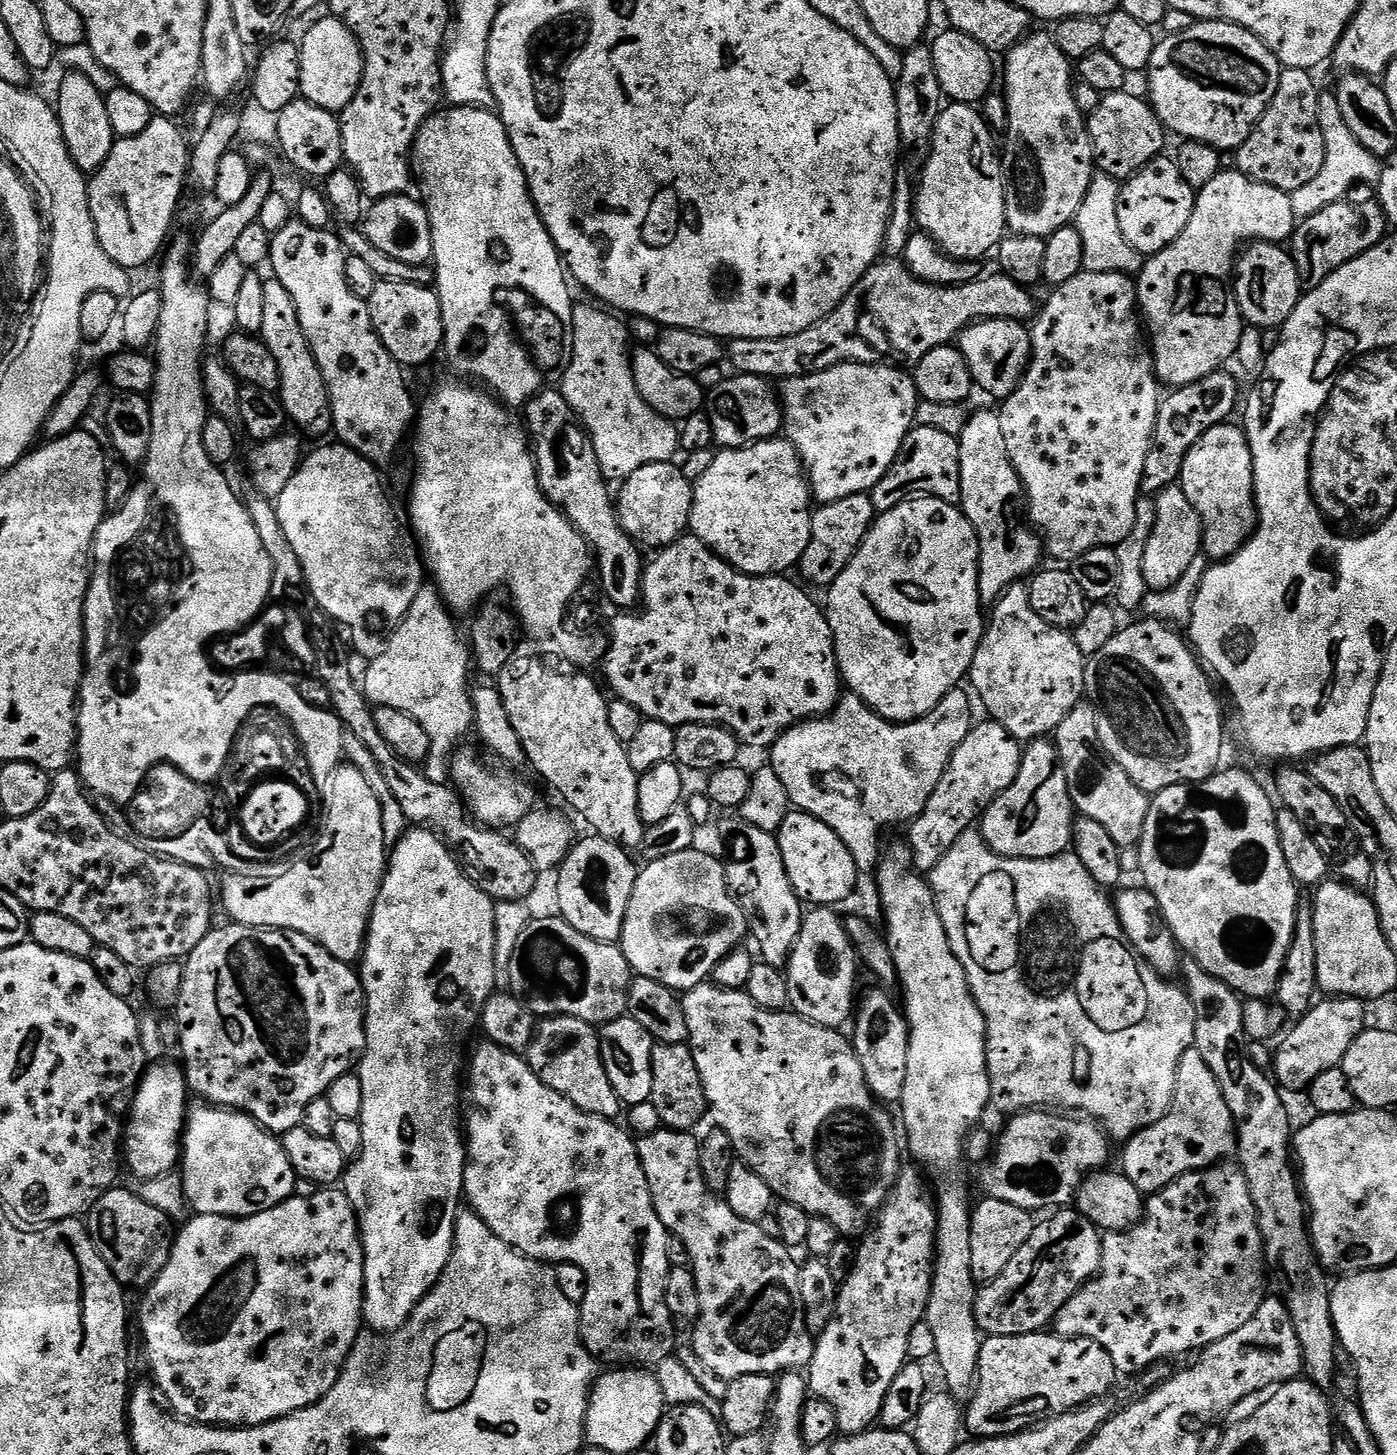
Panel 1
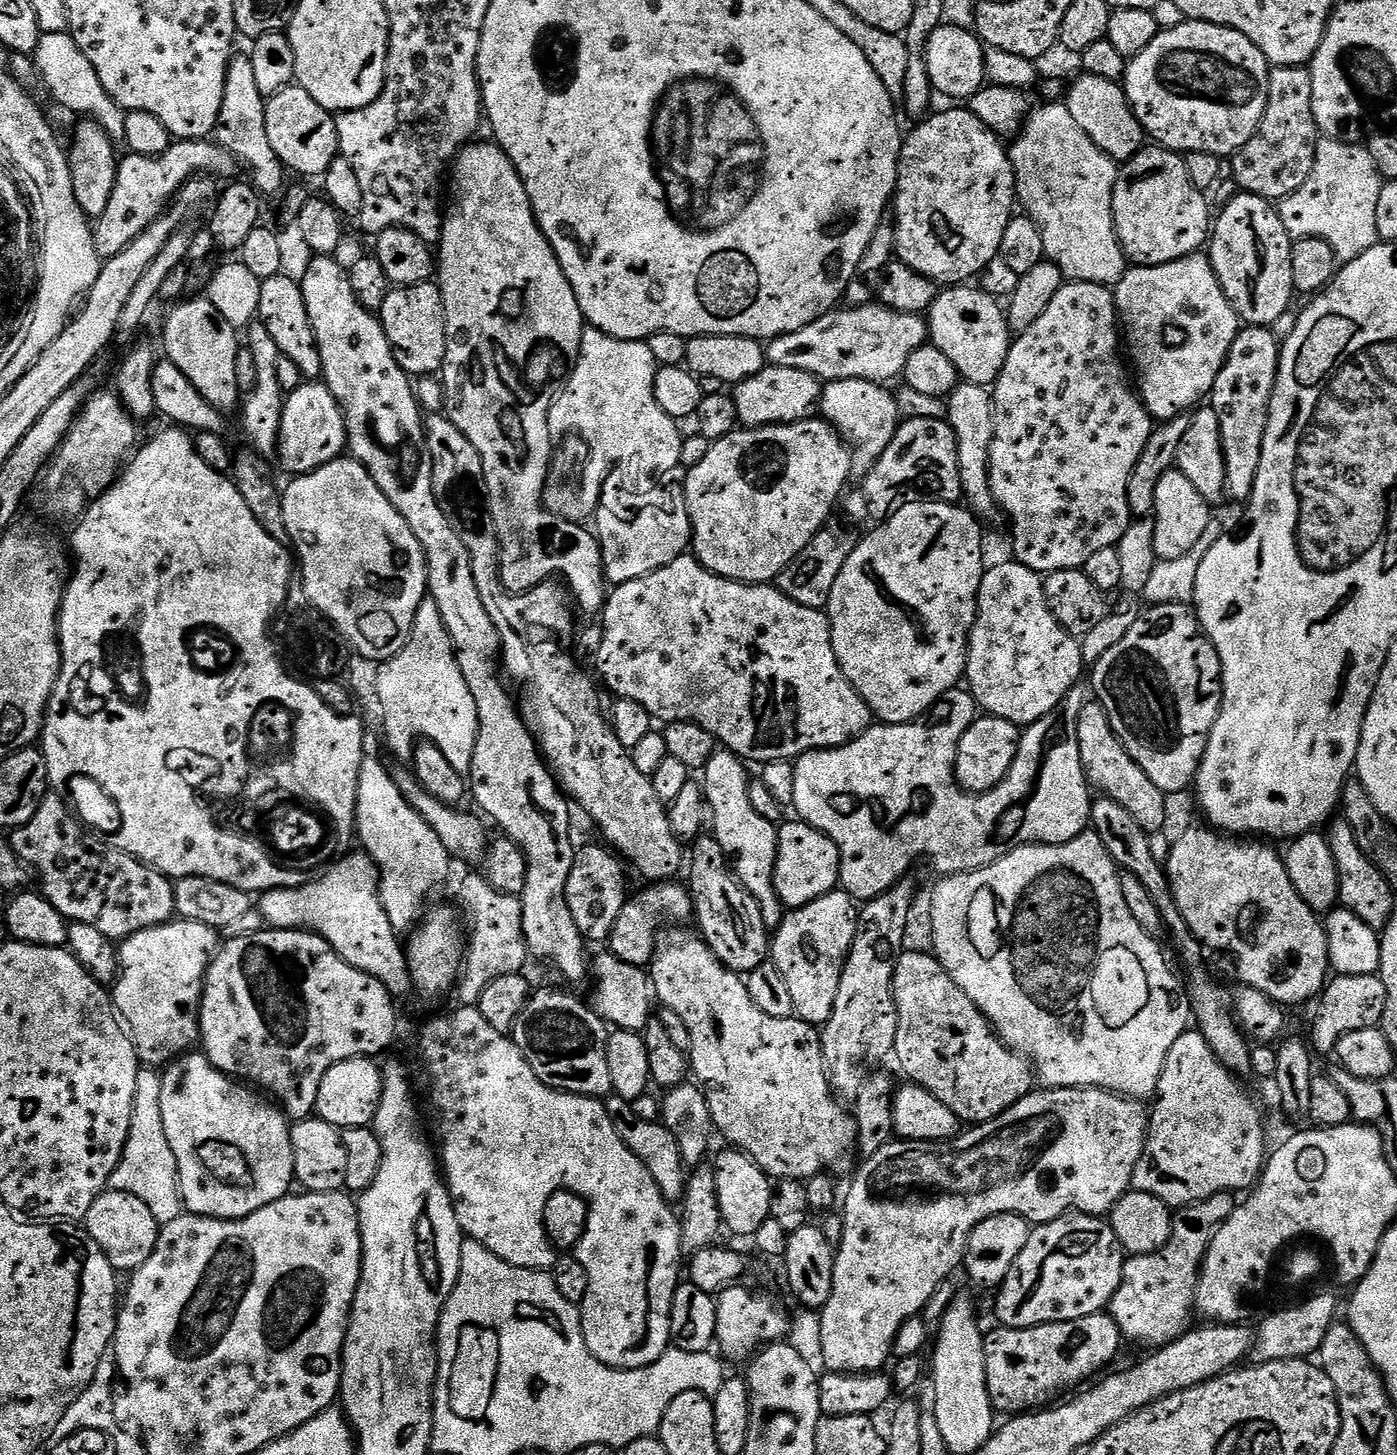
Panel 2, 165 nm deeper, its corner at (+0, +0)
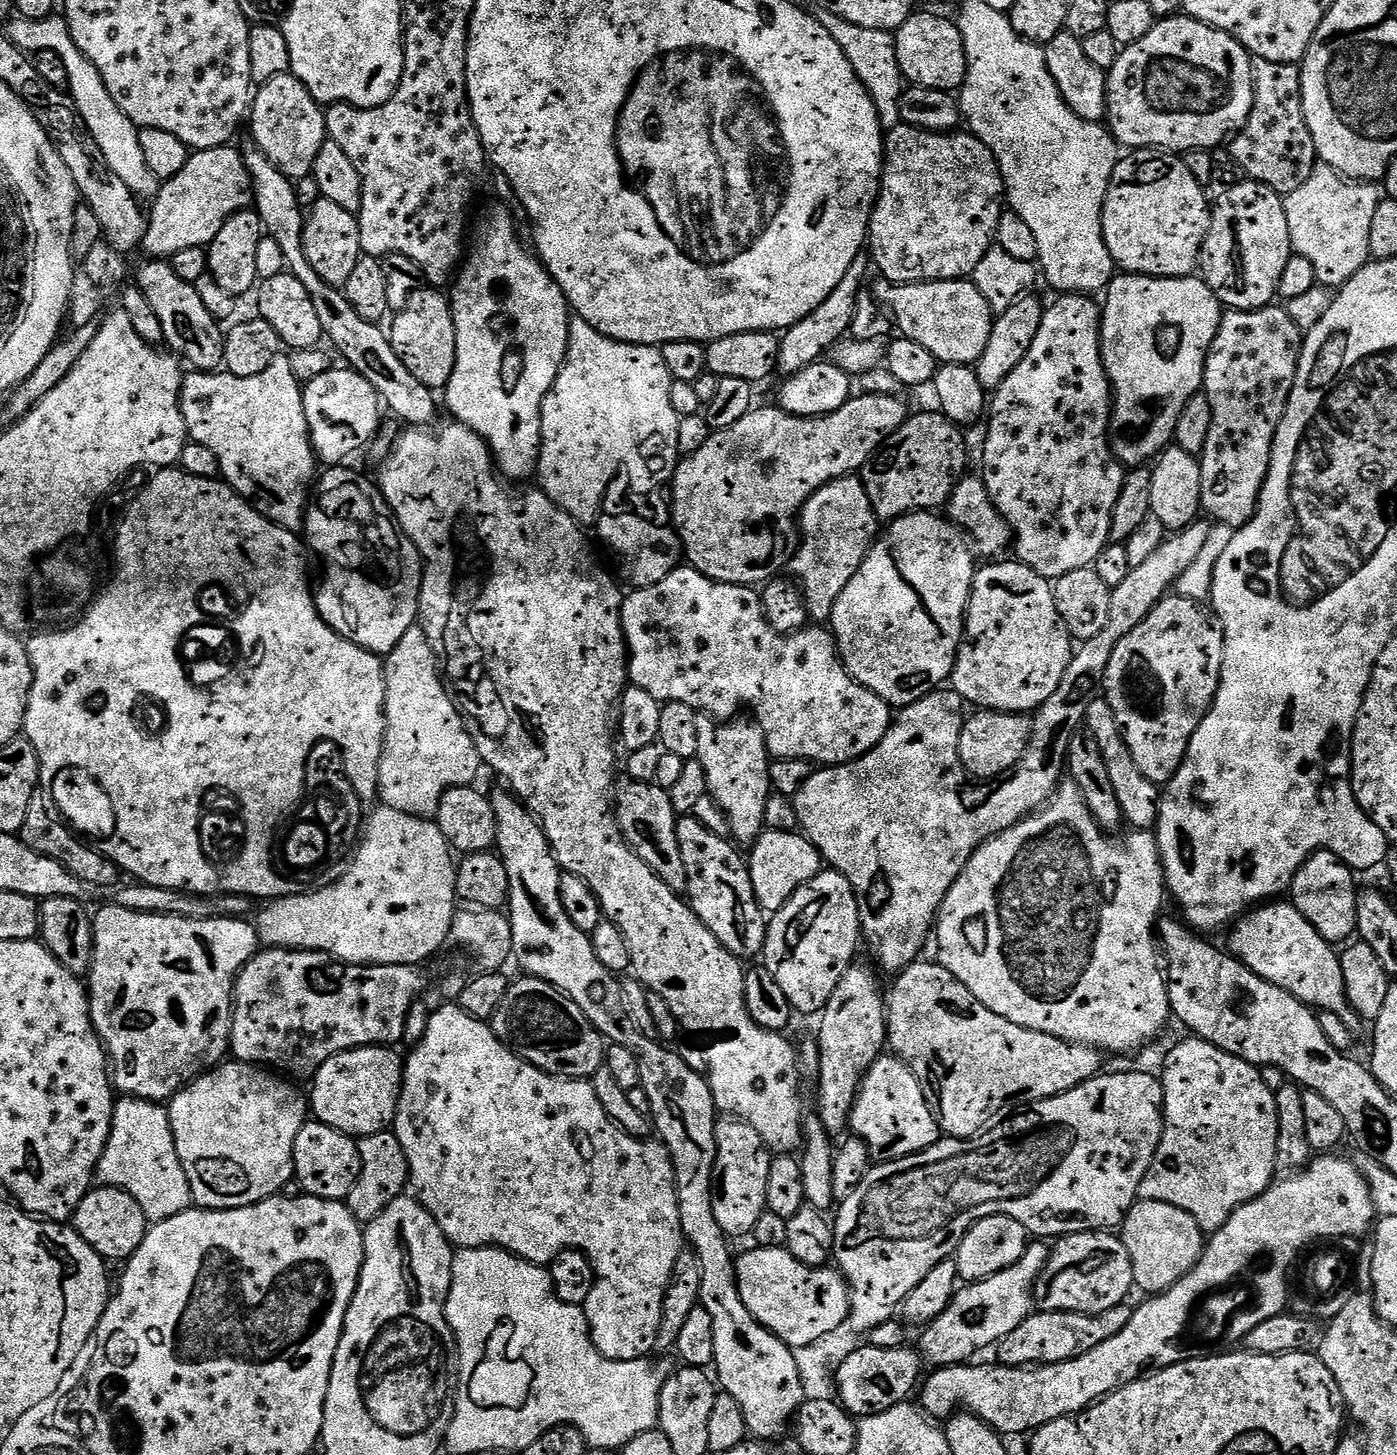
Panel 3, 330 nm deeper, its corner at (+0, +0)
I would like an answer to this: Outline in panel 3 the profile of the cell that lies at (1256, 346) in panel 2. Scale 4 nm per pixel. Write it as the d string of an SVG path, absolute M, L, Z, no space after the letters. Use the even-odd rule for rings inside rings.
M1269 306L1253 312L1228 310L1220 317L1218 334L1208 351L1204 363L1202 394L1210 402L1210 434L1206 434L1206 446L1198 454L1200 462L1200 506L1213 516L1217 525L1228 530L1240 530L1251 524L1258 512L1260 493L1268 482L1270 462L1274 458L1276 431L1286 414L1286 406L1292 398L1294 378L1300 370L1300 348L1305 333L1294 326L1287 307Z

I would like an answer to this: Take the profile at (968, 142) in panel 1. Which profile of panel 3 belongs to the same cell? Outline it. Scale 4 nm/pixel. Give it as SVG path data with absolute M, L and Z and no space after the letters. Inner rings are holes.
M903 122L897 128L887 129L884 138L884 173L880 179L880 193L872 211L872 221L868 223L866 229L866 248L870 253L870 260L875 271L877 268L880 271L879 275L888 283L899 285L922 284L930 280L962 280L971 277L978 262L981 262L983 256L992 249L997 239L1002 205L1005 200L1004 179L1000 173L996 156L971 132L956 130L951 134L945 134L943 131L925 131L923 128L912 127Z

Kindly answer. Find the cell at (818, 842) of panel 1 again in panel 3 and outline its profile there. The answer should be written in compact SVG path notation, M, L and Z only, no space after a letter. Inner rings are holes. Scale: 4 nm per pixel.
M799 831L794 832L761 832L755 844L751 845L752 857L746 863L750 870L750 882L754 882L754 894L765 913L776 912L797 892L802 885L810 882L822 870L820 852L807 836Z

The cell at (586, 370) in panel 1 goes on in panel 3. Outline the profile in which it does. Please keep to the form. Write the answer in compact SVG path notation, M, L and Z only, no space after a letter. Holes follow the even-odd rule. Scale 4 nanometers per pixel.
M579 318L569 319L568 322L568 353L564 359L564 365L560 368L558 378L554 386L546 394L546 398L540 407L540 462L538 465L538 487L545 492L549 498L556 503L570 518L574 518L581 526L595 525L601 516L601 504L611 480L619 474L622 466L636 468L636 474L642 474L642 478L648 478L646 488L651 488L650 474L655 476L654 485L663 487L667 485L675 476L676 465L680 461L680 451L678 450L678 426L680 417L674 410L670 402L670 386L672 385L672 375L670 370L666 370L666 362L662 362L660 348L650 344L627 344L621 340L612 340L608 336L603 336L597 328L590 326L590 322Z

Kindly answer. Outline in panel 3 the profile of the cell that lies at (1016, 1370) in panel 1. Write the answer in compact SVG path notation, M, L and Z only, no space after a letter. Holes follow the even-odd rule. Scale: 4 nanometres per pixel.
M1127 1303L1114 1306L1097 1316L1078 1314L1077 1312L1042 1312L1033 1311L1018 1330L1011 1332L998 1345L999 1363L1008 1364L1012 1368L1035 1366L1037 1364L1057 1364L1070 1358L1078 1358L1086 1354L1086 1350L1094 1350L1094 1346L1102 1346L1106 1338L1114 1338L1130 1322L1132 1308Z

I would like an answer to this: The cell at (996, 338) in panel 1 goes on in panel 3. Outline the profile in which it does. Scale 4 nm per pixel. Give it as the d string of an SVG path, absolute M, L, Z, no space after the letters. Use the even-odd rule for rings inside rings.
M883 278L877 281L875 299L890 313L903 339L926 346L941 365L975 366L978 358L982 358L986 342L990 342L994 313L971 279L930 280L922 284L902 285L890 284Z

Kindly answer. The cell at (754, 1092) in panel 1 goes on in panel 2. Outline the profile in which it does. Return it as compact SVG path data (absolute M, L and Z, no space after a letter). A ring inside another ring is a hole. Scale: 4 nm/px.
M676 926L673 932L668 932L659 937L658 947L652 957L650 965L650 987L657 1001L661 1000L664 1008L674 1010L682 1022L686 1022L686 1030L690 1030L690 1072L695 1083L699 1085L704 1093L708 1109L712 1115L715 1131L721 1132L729 1140L733 1149L746 1152L760 1169L769 1178L782 1180L807 1181L812 1176L827 1173L834 1168L844 1168L851 1162L856 1152L856 1117L851 1111L848 1112L843 1103L834 1095L832 1085L829 1083L828 1070L824 1063L824 1054L820 1046L820 1032L815 1027L792 1016L786 1018L770 1018L770 1014L762 1014L758 1006L754 1006L754 998L750 998L747 983L742 979L741 973L732 972L721 960L716 957L708 945L704 943L699 935L691 936L683 932L683 927Z

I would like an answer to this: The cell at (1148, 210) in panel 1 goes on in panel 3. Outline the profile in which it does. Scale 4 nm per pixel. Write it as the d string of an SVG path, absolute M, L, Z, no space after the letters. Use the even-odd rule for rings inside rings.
M1141 148L1132 150L1127 153L1120 161L1116 163L1116 169L1112 175L1112 181L1108 187L1108 193L1104 199L1104 209L1102 210L1102 234L1106 246L1112 255L1112 261L1116 263L1117 269L1123 270L1125 273L1133 276L1190 276L1197 271L1200 263L1200 251L1204 245L1204 239L1208 233L1208 227L1212 221L1212 209L1210 200L1204 197L1206 192L1205 185L1199 184L1194 178L1194 174L1190 174L1190 170L1186 170L1183 159L1179 155L1165 152L1163 150L1153 150L1151 148Z

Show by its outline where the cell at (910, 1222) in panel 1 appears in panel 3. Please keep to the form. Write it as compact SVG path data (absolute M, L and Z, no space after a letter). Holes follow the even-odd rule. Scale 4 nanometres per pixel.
M1112 1072L1109 1076L1101 1074L1095 1076L1093 1080L1080 1084L1074 1090L1066 1090L1045 1100L1033 1100L1021 1112L1024 1112L1021 1116L1009 1115L1007 1119L1000 1122L1005 1124L997 1123L991 1130L970 1140L941 1138L934 1146L913 1156L885 1164L877 1163L868 1169L866 1178L858 1182L858 1186L849 1196L839 1201L835 1212L837 1211L836 1216L840 1219L840 1228L839 1224L833 1227L832 1252L835 1267L844 1276L850 1290L850 1310L847 1318L850 1326L854 1326L854 1329L861 1334L867 1334L882 1326L882 1322L893 1319L901 1311L905 1298L912 1293L914 1286L918 1286L918 1282L922 1282L922 1278L926 1278L926 1274L930 1274L930 1270L934 1270L938 1262L953 1259L964 1235L982 1218L1009 1216L1022 1222L1022 1226L1026 1226L1026 1230L1036 1238L1048 1238L1044 1236L1059 1238L1079 1232L1103 1232L1119 1229L1123 1225L1126 1214L1139 1197L1142 1178L1146 1178L1146 1170L1150 1170L1150 1162L1154 1162L1158 1142L1164 1133L1164 1086L1161 1077L1151 1076L1148 1072Z

